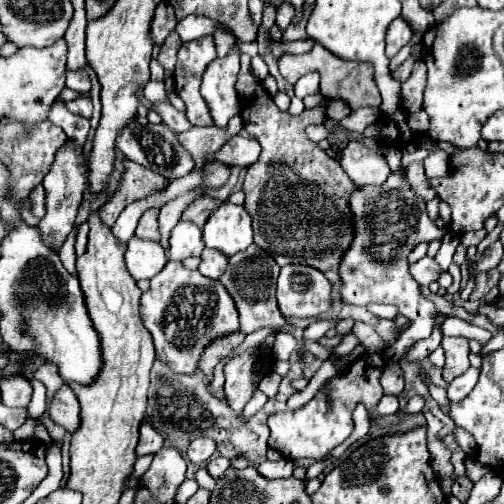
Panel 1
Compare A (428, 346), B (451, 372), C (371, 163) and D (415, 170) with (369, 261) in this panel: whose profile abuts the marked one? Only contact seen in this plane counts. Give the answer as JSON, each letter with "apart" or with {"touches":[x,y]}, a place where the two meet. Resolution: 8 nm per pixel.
{"A":{"touches":[421,339]},"B":{"touches":[456,336]},"C":{"touches":[375,184]},"D":{"touches":[413,190]}}

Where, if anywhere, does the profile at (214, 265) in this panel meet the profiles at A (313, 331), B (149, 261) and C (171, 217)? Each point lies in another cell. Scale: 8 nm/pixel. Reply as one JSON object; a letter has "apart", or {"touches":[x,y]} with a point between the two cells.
{"A":"apart","B":"apart","C":"apart"}

